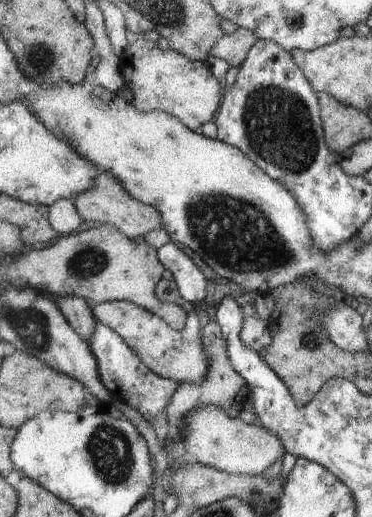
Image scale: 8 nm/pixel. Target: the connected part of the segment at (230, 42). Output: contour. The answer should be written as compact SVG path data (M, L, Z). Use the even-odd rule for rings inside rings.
M238 27L238 29L230 34L223 34L215 45L212 45L208 56L213 55L217 59L223 59L229 66L239 68L247 57L250 47L259 41L255 31Z

